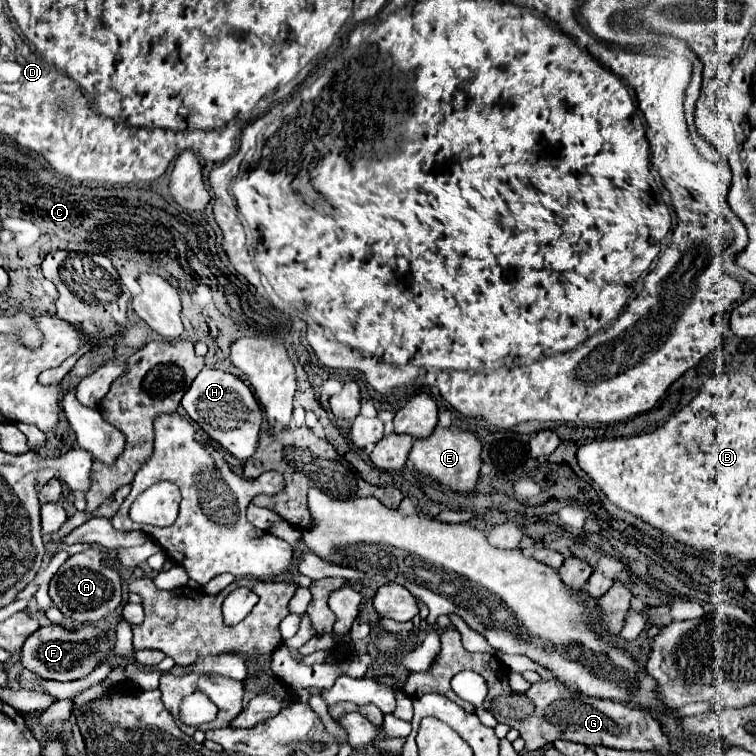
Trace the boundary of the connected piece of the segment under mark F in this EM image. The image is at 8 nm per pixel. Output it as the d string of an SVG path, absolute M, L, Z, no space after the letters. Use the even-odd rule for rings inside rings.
M48 625L34 631L20 651L22 665L42 679L54 681L76 681L90 675L108 655L110 641L106 629L98 625L84 625L80 629L64 629L62 625Z

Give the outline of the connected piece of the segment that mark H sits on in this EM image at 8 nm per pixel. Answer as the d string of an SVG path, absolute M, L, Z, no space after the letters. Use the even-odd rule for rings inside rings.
M202 369L190 389L184 393L180 405L186 409L190 419L194 419L212 439L216 439L240 461L246 461L256 451L260 439L262 411L252 391L236 375L216 369Z

